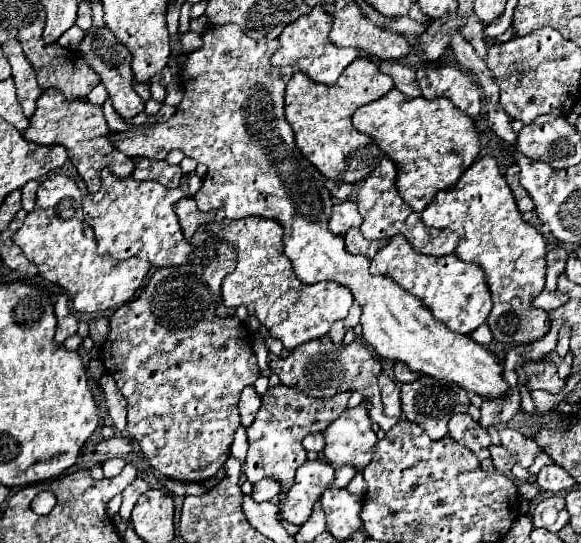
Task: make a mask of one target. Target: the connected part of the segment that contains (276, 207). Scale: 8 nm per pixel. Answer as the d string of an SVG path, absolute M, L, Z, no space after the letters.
M237 24L225 26L211 26L203 34L203 46L191 54L187 54L185 68L183 68L183 82L185 82L185 96L177 106L177 112L165 122L157 124L149 130L143 130L131 138L131 132L115 132L115 148L121 150L129 158L153 158L165 160L165 156L179 148L185 156L205 164L207 176L203 178L203 186L195 196L195 202L201 212L209 210L223 210L227 220L239 220L247 216L261 216L279 222L285 230L283 246L285 254L293 262L293 270L303 284L317 284L317 282L339 282L347 286L353 298L363 308L361 326L363 326L363 340L385 360L397 360L407 364L413 372L421 372L433 378L455 382L457 386L465 388L467 392L475 392L481 398L503 398L509 392L509 382L503 380L503 364L495 356L495 352L487 350L485 346L471 340L471 336L451 332L445 324L441 324L421 300L411 296L409 292L401 290L391 278L373 276L369 272L369 258L365 256L351 256L345 250L345 242L341 236L335 236L327 224L333 208L333 198L325 188L325 178L321 172L303 158L299 148L295 146L293 130L285 120L283 114L283 96L289 78L293 76L293 68L275 68L271 66L271 56L279 48L277 40L251 40L243 34Z

